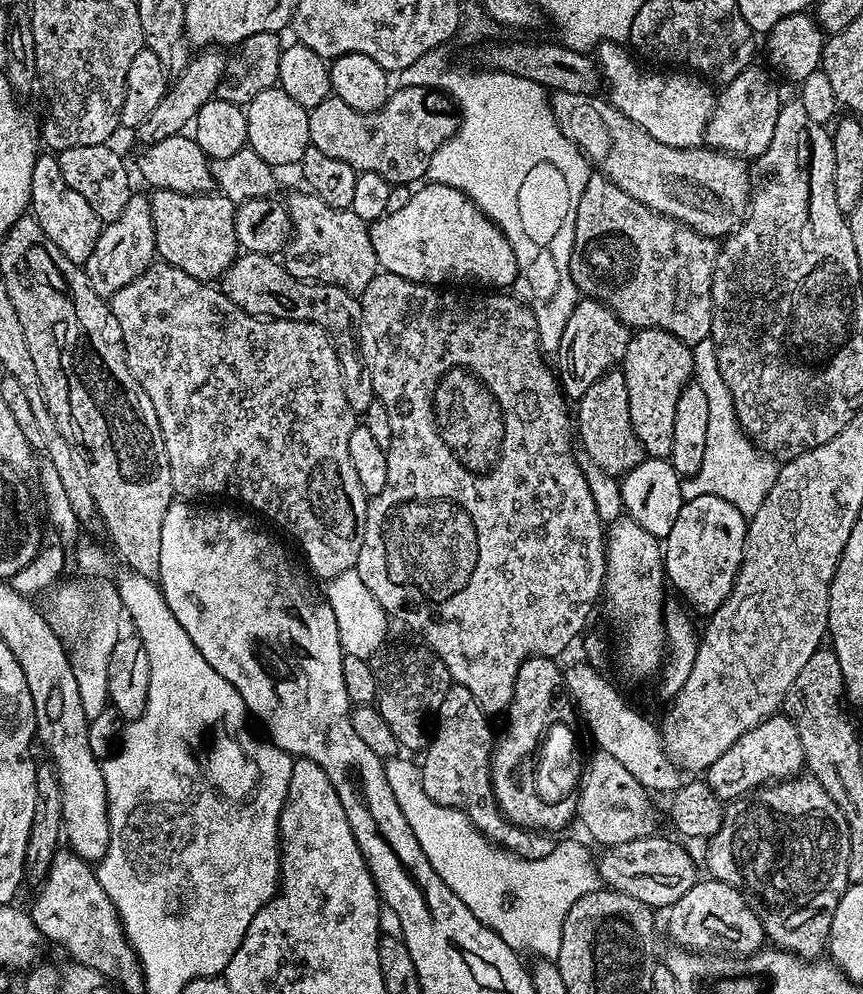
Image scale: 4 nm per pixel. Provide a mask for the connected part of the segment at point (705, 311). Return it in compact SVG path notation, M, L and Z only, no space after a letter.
M589 175L586 190L582 190L582 198L578 198L578 218L574 226L574 250L570 254L570 274L574 278L577 293L583 294L590 300L600 300L629 330L641 328L666 330L670 334L674 334L674 338L678 338L682 343L689 346L709 339L712 335L712 271L714 270L717 251L718 244L713 237L698 234L681 220L675 220L669 216L664 216L661 212L650 210L650 206L638 202L638 198L630 198L630 194L626 194L626 190L622 190L604 176Z

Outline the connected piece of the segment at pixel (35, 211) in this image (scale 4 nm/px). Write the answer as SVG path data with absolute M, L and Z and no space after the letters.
M42 154L37 157L30 194L32 198L30 214L38 222L38 226L46 230L46 238L50 238L50 242L54 242L58 250L62 250L67 263L83 266L94 250L102 222L98 214L94 214L93 208L86 206L86 198L82 198L78 190L70 187L66 178L62 178L60 162L55 155Z

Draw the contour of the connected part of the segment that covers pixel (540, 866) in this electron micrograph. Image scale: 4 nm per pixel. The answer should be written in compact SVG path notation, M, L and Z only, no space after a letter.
M392 758L385 763L386 782L390 782L390 790L394 790L394 798L398 798L398 806L402 806L402 814L406 814L410 830L414 830L418 846L422 846L422 854L434 866L438 878L466 902L478 922L499 934L506 946L521 953L529 952L532 958L555 962L558 946L562 946L562 922L566 922L570 906L602 884L589 845L583 839L564 840L561 844L559 841L546 858L523 860L505 848L489 844L464 812L438 806L422 790L419 767L400 759Z

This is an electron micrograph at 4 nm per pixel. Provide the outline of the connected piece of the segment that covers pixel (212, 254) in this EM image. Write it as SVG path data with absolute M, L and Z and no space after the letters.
M165 188L153 191L152 217L156 235L156 256L165 264L178 266L194 278L216 282L232 267L241 246L236 240L234 218L236 206L230 198L219 194L191 196Z

